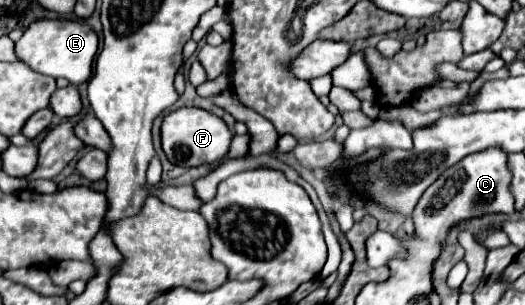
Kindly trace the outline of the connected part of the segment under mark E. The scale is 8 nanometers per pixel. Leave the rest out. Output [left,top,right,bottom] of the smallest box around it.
[16,19,98,85]

